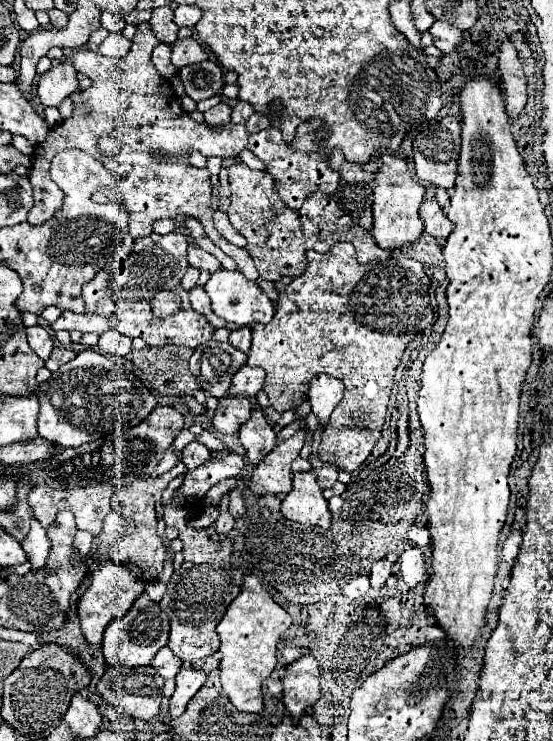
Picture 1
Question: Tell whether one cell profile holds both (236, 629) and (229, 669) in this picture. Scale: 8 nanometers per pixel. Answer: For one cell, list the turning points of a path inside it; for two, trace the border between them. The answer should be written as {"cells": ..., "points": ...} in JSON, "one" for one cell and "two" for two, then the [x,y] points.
{"cells":"one","points":[[232,649]]}

